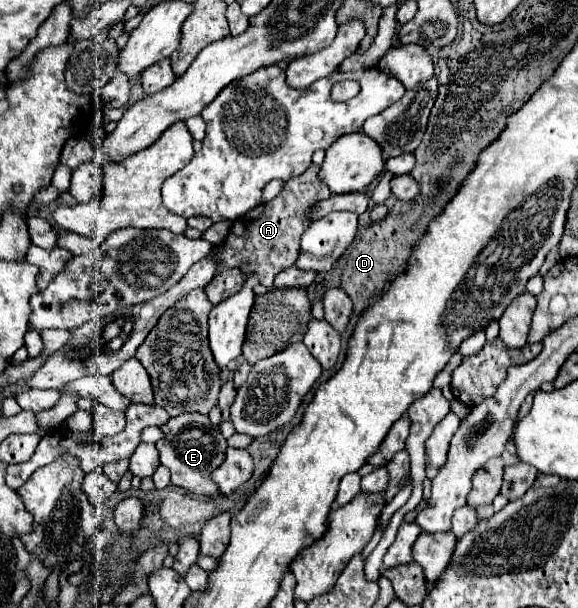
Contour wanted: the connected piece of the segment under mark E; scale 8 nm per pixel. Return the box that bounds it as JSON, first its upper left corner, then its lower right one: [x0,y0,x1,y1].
[156,412,226,494]

